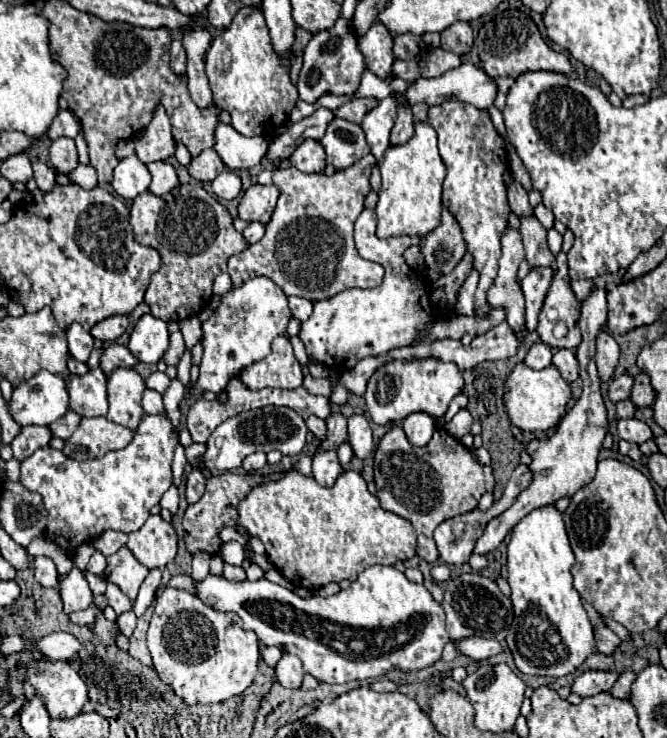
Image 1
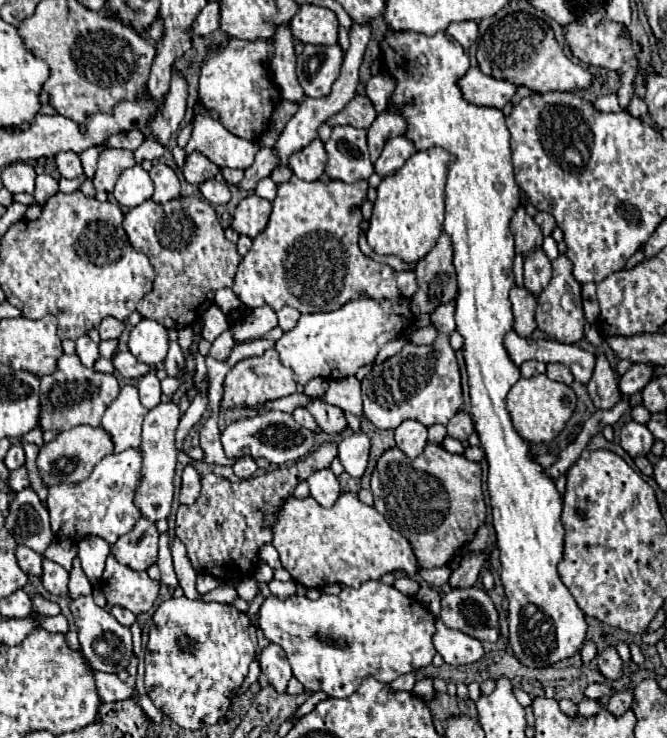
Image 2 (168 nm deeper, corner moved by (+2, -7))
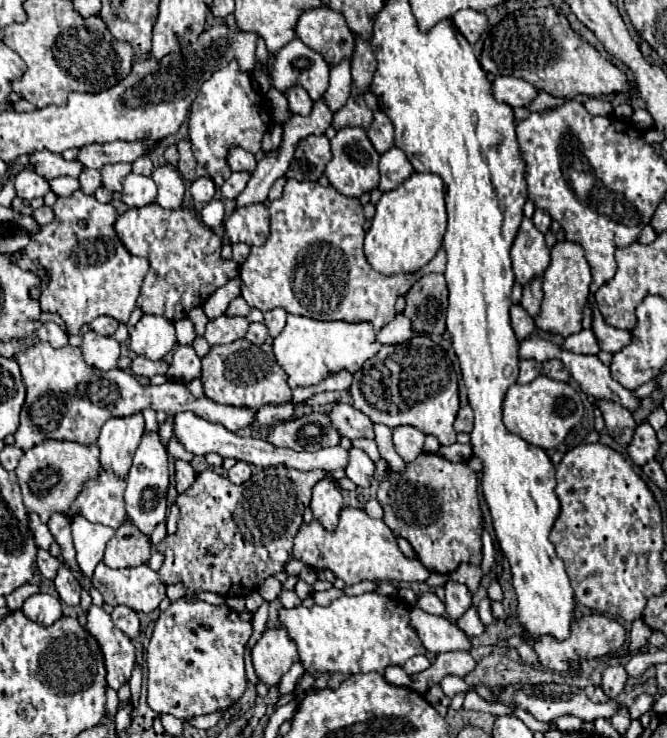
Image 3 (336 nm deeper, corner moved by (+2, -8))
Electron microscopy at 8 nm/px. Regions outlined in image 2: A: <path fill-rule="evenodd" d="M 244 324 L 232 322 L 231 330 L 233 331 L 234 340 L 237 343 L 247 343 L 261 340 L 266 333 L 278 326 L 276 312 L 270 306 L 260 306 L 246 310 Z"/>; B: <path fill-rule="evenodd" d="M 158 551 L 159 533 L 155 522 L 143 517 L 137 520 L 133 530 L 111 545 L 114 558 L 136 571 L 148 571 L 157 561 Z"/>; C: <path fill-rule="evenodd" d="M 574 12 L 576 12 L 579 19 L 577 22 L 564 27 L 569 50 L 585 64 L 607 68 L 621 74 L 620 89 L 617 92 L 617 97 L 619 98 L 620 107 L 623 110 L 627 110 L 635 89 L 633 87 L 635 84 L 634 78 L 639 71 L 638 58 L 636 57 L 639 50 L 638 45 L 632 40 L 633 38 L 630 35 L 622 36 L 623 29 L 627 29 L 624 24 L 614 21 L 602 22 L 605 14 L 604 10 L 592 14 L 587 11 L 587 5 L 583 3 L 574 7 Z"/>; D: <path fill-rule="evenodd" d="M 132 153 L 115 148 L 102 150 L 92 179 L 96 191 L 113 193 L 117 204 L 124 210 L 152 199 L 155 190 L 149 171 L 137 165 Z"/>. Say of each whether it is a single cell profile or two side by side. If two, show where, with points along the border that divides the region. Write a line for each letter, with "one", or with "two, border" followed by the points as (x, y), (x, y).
A: one
B: one
C: one
D: two, border (136, 165), (127, 167), (115, 179), (113, 192)

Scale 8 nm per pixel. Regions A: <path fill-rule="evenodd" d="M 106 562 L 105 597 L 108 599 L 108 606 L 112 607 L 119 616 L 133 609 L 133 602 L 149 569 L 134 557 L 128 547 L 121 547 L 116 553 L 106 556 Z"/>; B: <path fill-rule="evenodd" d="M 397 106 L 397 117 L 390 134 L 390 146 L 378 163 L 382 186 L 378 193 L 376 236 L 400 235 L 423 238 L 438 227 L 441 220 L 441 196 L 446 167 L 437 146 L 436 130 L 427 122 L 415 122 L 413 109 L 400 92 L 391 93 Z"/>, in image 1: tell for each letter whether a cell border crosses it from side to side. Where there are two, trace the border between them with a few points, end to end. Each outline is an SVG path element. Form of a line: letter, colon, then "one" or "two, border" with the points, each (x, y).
A: two, border (107, 582), (113, 582), (132, 602)
B: two, border (415, 122), (413, 124), (413, 133), (409, 139), (403, 143), (391, 146)

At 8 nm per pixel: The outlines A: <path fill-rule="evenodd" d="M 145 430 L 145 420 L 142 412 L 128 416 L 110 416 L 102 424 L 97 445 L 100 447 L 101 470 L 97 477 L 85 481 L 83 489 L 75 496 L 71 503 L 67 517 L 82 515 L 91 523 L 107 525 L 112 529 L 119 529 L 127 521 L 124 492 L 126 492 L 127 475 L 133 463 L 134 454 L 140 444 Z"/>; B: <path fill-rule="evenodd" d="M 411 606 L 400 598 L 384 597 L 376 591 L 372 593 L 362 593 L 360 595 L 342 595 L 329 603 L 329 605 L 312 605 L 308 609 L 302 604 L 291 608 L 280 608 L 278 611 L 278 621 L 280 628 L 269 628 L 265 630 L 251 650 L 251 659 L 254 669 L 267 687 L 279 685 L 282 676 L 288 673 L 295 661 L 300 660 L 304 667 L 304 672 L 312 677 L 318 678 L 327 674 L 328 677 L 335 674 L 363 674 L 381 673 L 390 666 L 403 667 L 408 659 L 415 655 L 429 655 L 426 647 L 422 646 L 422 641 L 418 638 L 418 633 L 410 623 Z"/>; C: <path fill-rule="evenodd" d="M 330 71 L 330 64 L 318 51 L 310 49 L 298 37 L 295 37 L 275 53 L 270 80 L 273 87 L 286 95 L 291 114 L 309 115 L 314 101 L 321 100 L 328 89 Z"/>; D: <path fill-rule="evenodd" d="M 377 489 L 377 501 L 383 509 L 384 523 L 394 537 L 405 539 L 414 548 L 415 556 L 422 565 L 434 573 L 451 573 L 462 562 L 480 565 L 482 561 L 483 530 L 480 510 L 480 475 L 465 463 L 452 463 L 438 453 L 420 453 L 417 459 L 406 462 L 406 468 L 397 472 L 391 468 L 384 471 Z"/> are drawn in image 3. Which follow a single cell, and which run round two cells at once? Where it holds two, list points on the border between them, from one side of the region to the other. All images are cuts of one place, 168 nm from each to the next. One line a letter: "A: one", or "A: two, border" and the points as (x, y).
A: two, border (101, 469), (111, 470), (119, 476), (126, 478)
B: two, border (280, 628), (286, 632), (287, 636), (294, 643), (299, 659)
C: two, border (285, 93), (292, 85), (300, 85), (314, 100)
D: one

